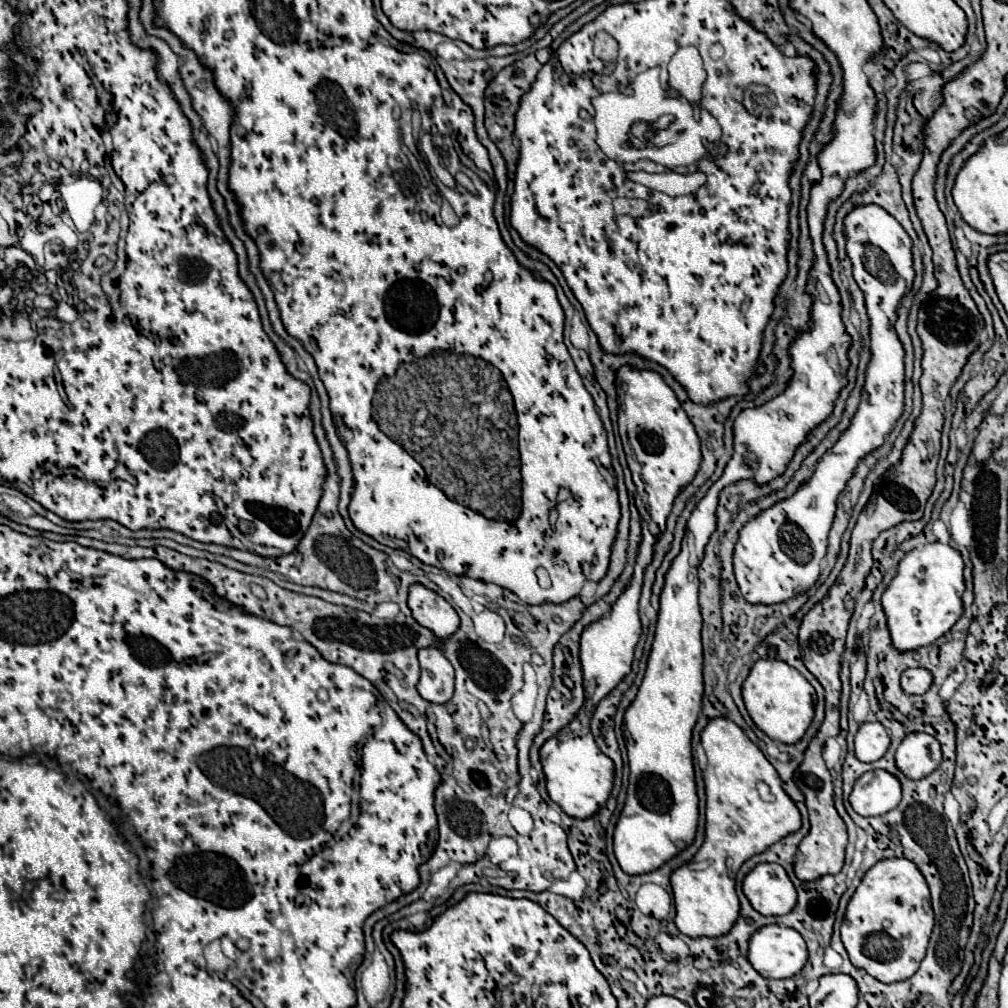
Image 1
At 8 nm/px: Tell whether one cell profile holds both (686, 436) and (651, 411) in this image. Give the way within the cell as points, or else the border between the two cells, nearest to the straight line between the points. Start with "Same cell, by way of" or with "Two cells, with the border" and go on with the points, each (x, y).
Same cell, by way of (688, 432)

